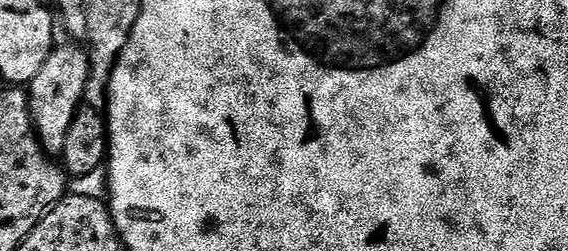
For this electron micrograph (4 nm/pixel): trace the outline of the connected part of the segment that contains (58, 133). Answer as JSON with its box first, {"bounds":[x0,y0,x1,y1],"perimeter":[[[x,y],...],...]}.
{"bounds":[28,39,90,159],"perimeter":[[[70,39],[65,40],[59,40],[55,44],[44,67],[40,67],[38,74],[28,83],[34,130],[38,133],[42,149],[55,159],[62,156],[68,131],[72,128],[72,119],[76,119],[76,111],[84,104],[86,84],[90,78],[89,52],[83,46],[82,49],[78,46],[81,44]]]}

